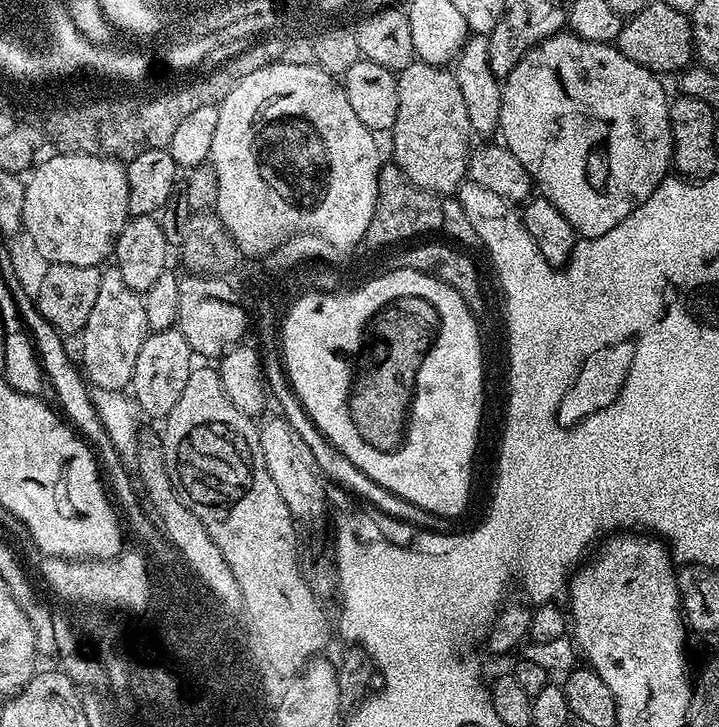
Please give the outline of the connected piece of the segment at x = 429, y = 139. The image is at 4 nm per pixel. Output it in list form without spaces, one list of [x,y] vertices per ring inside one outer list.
[[[423,62],[406,66],[396,76],[398,90],[398,118],[390,133],[392,139],[391,159],[400,167],[400,172],[411,184],[433,194],[452,194],[465,183],[468,171],[470,145],[468,136],[473,135],[466,103],[458,88],[458,82],[447,67]]]

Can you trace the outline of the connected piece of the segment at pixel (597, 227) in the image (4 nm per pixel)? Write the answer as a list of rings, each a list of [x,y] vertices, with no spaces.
[[[571,34],[549,36],[541,44],[535,44],[520,59],[518,66],[514,66],[514,70],[510,70],[510,74],[503,77],[499,135],[504,135],[503,143],[529,172],[533,185],[538,192],[540,190],[539,195],[549,200],[581,237],[601,236],[606,234],[606,230],[614,230],[614,226],[618,226],[633,210],[642,206],[642,202],[646,202],[646,198],[650,198],[650,194],[654,194],[657,186],[669,175],[672,168],[672,131],[668,109],[670,96],[664,93],[660,80],[657,73],[638,66],[638,62],[630,62],[630,58],[626,58],[626,54],[622,54],[611,43],[583,40]]]

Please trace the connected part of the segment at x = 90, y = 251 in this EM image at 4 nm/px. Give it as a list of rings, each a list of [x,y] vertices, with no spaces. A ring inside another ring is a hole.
[[[75,150],[67,154],[52,154],[48,158],[48,170],[46,177],[41,180],[32,180],[25,183],[25,204],[22,206],[23,214],[23,231],[32,237],[34,245],[42,252],[49,264],[65,264],[66,266],[90,266],[95,268],[103,265],[104,259],[113,255],[116,247],[118,234],[124,229],[124,224],[130,218],[128,210],[128,174],[125,165],[121,161],[111,156],[87,156]]]

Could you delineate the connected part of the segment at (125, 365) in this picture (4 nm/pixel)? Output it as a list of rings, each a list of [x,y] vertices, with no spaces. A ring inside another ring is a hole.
[[[114,266],[105,267],[100,273],[98,299],[94,301],[94,310],[90,310],[90,318],[86,318],[84,331],[78,336],[78,360],[88,384],[93,389],[124,392],[132,383],[134,362],[138,362],[138,350],[142,350],[142,342],[146,342],[148,334],[146,310],[141,293],[126,286],[122,270]]]

